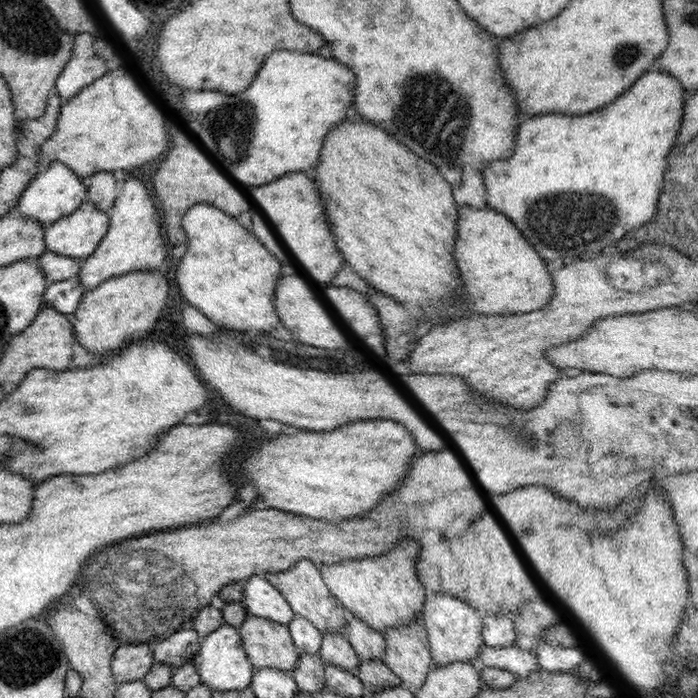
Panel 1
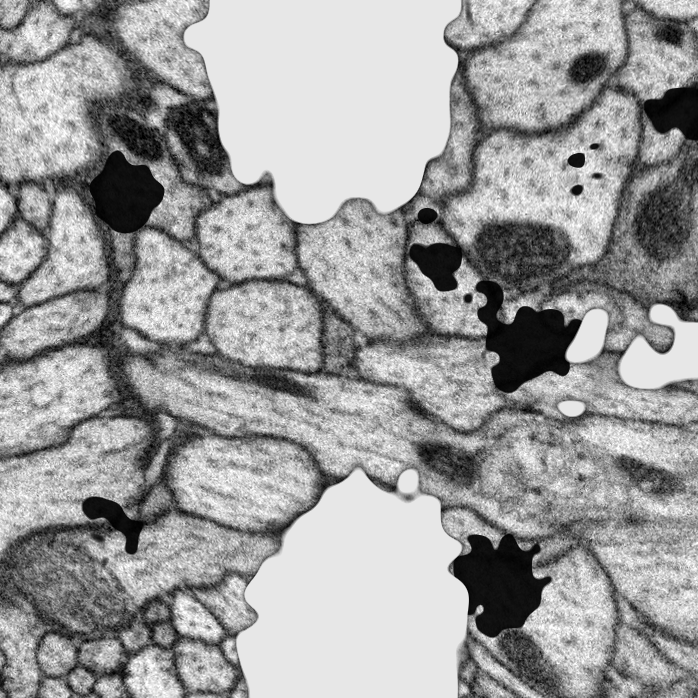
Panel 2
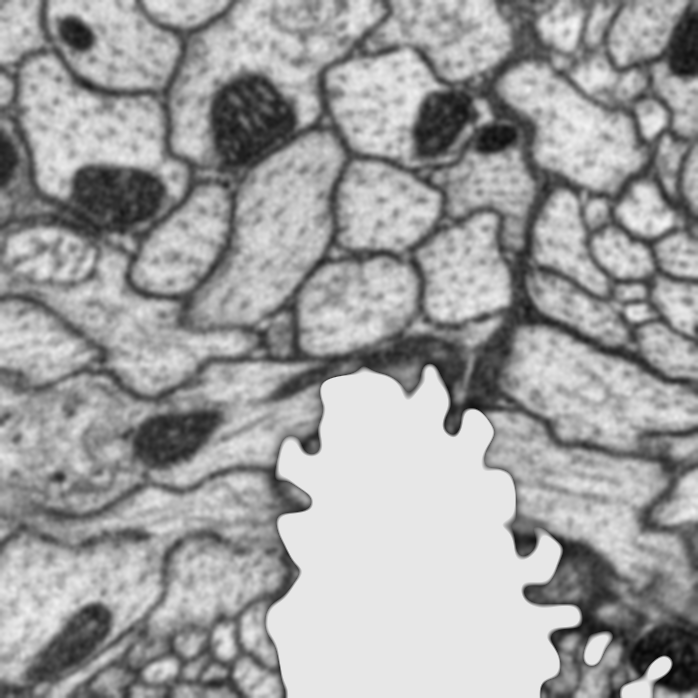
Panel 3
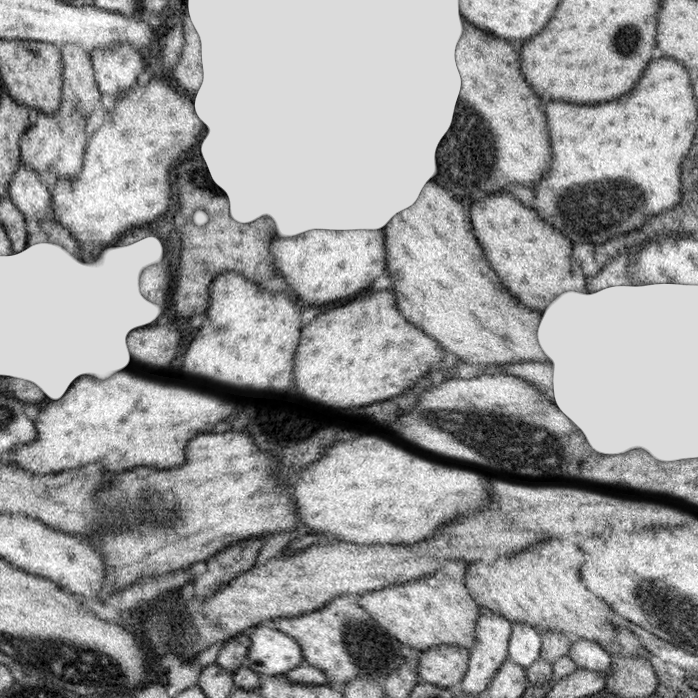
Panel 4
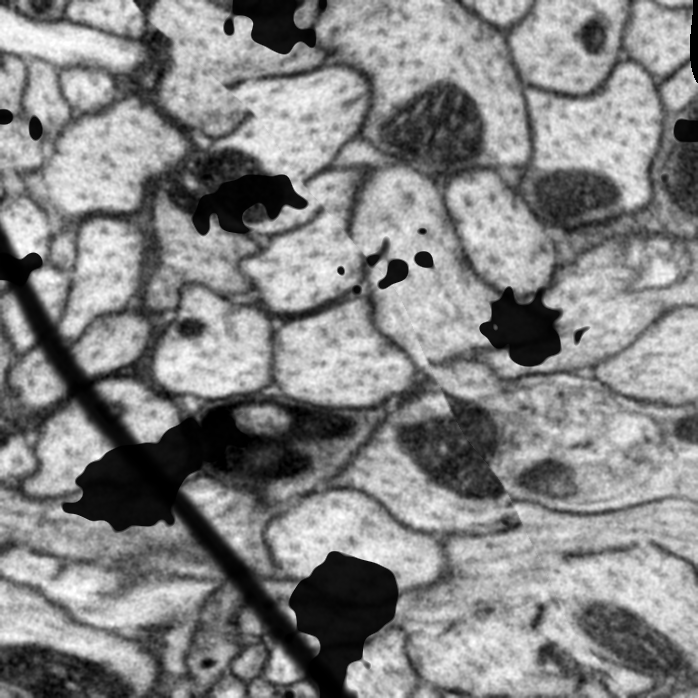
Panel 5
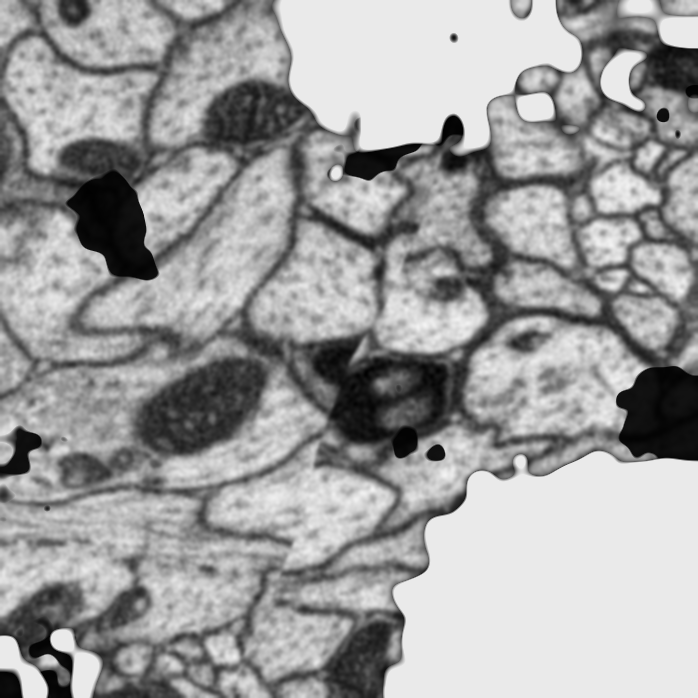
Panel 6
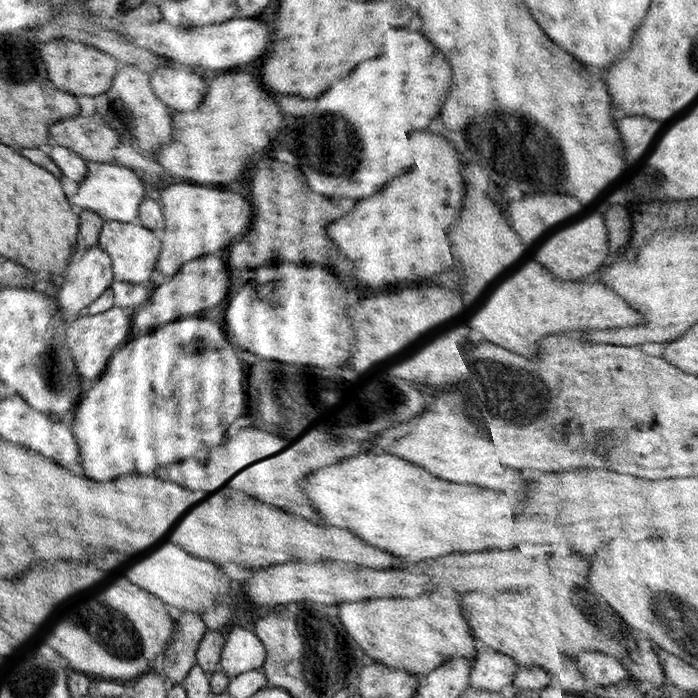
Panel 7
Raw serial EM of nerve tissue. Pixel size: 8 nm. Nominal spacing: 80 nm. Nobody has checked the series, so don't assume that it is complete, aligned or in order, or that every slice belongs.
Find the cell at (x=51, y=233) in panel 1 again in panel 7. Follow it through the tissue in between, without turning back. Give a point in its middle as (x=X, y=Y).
(x=135, y=250)

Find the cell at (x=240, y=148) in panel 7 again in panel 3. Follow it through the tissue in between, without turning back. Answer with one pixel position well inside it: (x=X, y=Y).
(x=586, y=147)

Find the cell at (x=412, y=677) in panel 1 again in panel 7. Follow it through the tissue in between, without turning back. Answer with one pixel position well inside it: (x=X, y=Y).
(x=380, y=683)

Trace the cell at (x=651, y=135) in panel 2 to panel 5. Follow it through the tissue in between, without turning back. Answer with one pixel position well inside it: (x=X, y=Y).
(x=677, y=93)

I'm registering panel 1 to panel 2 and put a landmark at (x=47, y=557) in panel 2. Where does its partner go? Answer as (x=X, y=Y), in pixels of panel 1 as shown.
(x=129, y=566)

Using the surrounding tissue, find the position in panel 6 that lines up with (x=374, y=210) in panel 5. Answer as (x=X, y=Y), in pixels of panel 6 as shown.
(x=297, y=171)

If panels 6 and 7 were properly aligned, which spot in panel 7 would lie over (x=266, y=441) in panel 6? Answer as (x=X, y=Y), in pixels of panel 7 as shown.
(x=456, y=457)

